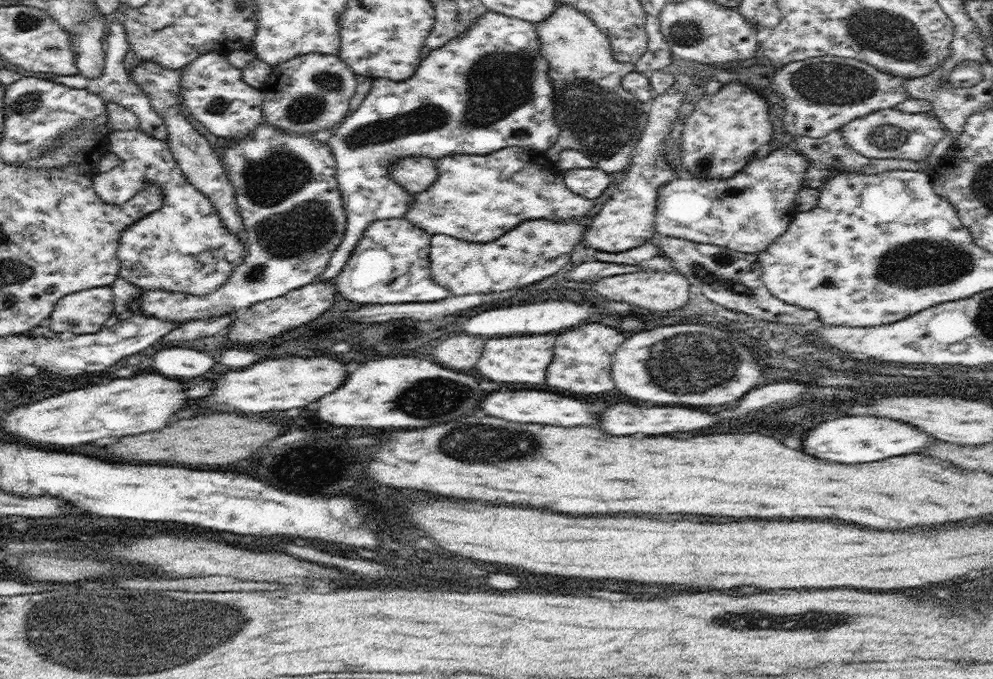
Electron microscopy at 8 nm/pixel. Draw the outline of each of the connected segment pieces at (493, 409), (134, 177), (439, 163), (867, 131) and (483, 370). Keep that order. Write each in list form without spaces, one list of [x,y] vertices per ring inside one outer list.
[[[504,390],[504,392],[490,392],[484,400],[482,400],[482,410],[488,416],[498,416],[504,418],[508,422],[534,422],[534,424],[558,424],[558,426],[578,426],[578,424],[586,424],[592,426],[594,424],[594,416],[588,406],[584,402],[572,400],[572,398],[564,398],[552,392],[538,392],[538,390]]]
[[[140,129],[115,130],[110,132],[109,150],[114,152],[122,163],[108,172],[99,172],[93,176],[94,190],[105,203],[124,204],[140,189],[154,183],[160,185],[164,193],[164,206],[160,210],[146,215],[122,231],[117,248],[118,259],[120,259],[118,276],[141,289],[164,289],[198,296],[210,294],[222,287],[224,282],[230,279],[234,269],[242,263],[242,259],[248,255],[247,246],[236,234],[228,232],[210,199],[196,186],[190,184],[178,166],[167,141],[146,136]]]
[[[506,147],[494,154],[452,154],[435,160],[438,176],[436,182],[414,195],[412,206],[404,214],[406,219],[422,228],[430,236],[448,235],[473,243],[492,242],[528,219],[548,219],[554,222],[580,219],[590,214],[593,200],[572,192],[564,182],[557,164],[550,161],[545,151],[524,147]]]
[[[897,108],[872,112],[840,128],[844,141],[857,153],[873,159],[893,158],[914,162],[922,162],[930,156],[934,145],[944,138],[944,130],[945,126],[933,111],[913,114],[901,112]]]
[[[538,334],[538,336],[508,336],[508,338],[490,338],[480,356],[480,366],[476,370],[494,382],[526,382],[526,384],[544,384],[546,368],[552,362],[554,354],[554,334]]]

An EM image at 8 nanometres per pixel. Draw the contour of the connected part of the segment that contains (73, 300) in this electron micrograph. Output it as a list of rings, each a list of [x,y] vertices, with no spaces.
[[[109,286],[89,288],[63,296],[49,316],[54,333],[94,334],[114,312],[114,294]]]

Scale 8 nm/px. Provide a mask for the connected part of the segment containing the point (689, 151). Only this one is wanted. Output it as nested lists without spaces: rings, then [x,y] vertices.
[[[728,82],[728,86],[720,88],[714,96],[706,100],[702,98],[695,104],[694,112],[683,122],[684,129],[680,145],[680,162],[686,170],[687,175],[700,178],[700,180],[728,180],[740,172],[751,159],[755,152],[764,144],[770,142],[774,132],[768,114],[768,100],[750,86],[740,86],[740,82]]]

